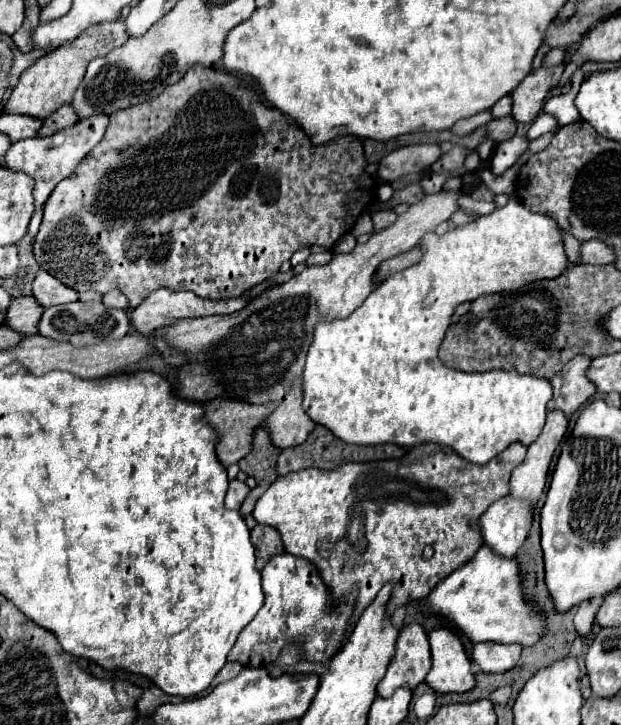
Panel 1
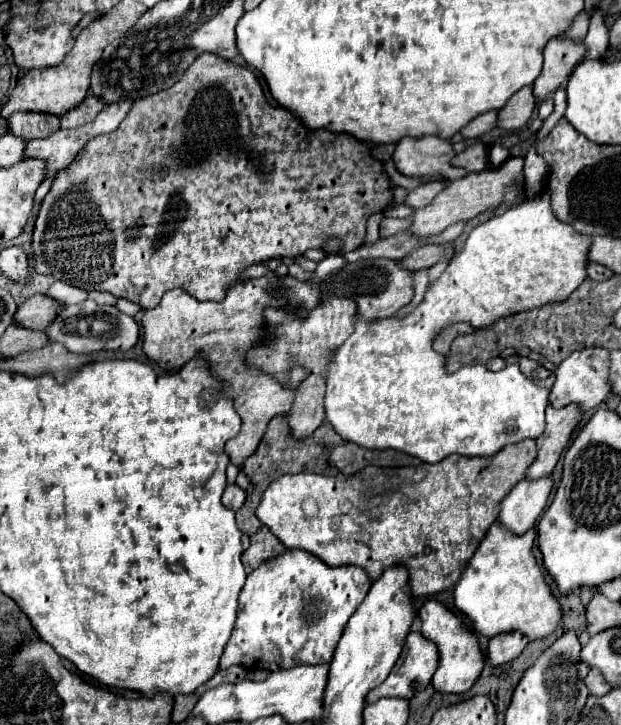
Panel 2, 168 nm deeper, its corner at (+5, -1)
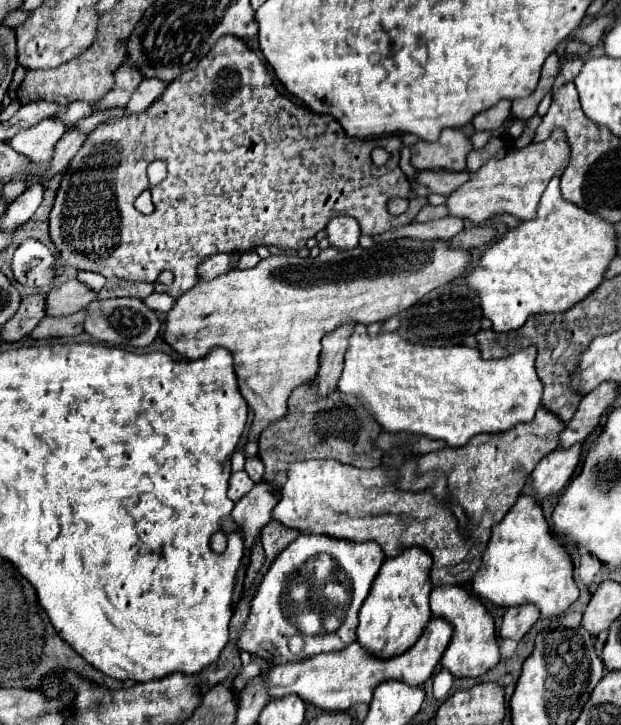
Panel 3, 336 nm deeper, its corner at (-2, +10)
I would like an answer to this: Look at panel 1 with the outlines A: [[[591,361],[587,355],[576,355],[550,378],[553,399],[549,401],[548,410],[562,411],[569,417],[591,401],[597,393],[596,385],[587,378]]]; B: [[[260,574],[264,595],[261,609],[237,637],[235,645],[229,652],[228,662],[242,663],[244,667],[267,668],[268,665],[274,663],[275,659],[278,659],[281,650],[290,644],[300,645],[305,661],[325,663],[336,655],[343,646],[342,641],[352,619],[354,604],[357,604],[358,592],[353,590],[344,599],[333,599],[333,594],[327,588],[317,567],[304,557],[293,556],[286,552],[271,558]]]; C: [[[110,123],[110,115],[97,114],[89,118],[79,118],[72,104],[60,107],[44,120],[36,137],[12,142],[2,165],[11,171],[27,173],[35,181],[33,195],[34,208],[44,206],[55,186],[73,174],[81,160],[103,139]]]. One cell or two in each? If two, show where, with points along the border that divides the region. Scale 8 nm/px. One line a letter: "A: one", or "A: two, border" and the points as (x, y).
A: one
B: one
C: two, border (80, 120), (51, 134), (38, 136)

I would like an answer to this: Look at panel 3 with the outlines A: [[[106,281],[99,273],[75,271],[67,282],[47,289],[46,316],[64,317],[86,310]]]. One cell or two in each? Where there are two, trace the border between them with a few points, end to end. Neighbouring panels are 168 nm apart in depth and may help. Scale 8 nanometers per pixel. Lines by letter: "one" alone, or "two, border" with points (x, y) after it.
A: two, border (73, 276), (85, 284), (97, 293)

